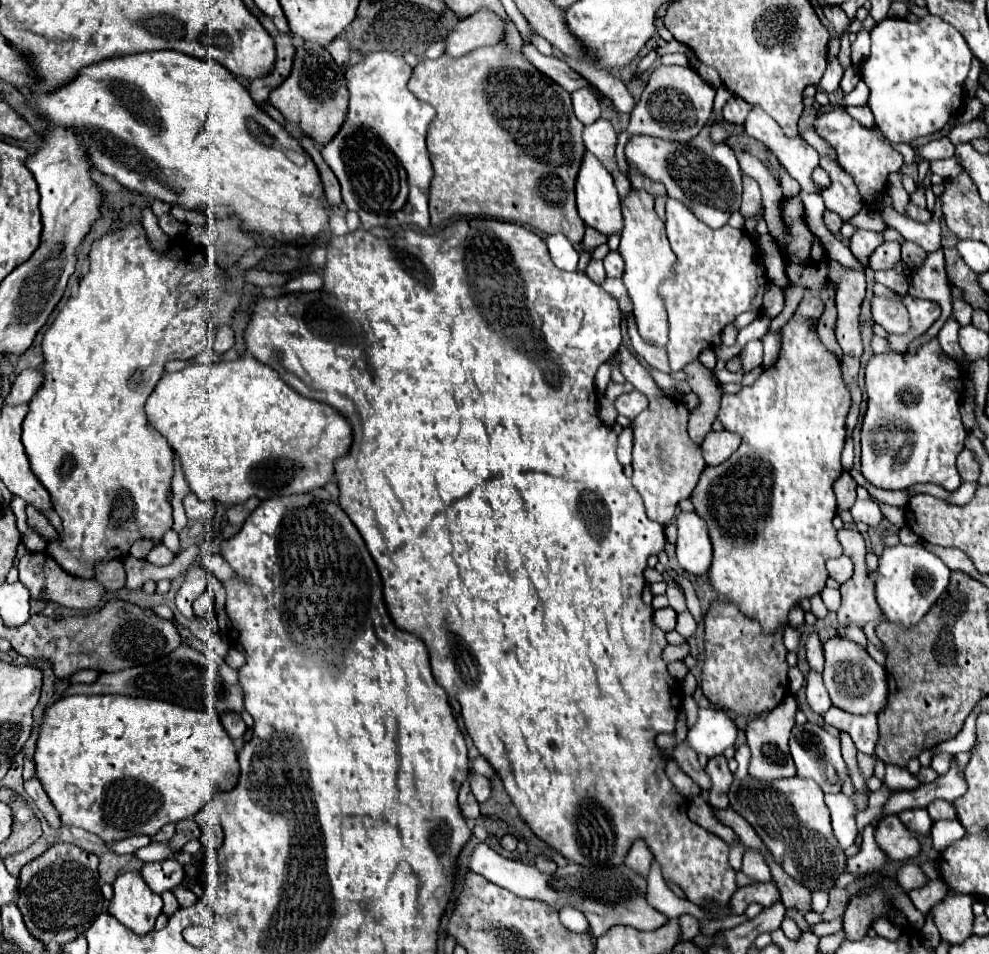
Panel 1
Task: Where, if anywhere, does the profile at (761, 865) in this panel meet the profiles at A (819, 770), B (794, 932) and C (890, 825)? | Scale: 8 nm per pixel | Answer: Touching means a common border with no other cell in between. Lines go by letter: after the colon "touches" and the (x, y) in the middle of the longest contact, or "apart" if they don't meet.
A: apart
B: apart
C: apart

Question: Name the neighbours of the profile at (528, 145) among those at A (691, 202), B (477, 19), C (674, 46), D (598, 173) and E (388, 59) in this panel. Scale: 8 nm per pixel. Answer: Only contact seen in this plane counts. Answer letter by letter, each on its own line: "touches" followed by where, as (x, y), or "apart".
A: apart
B: touches (479, 47)
C: apart
D: touches (575, 192)
E: touches (425, 140)

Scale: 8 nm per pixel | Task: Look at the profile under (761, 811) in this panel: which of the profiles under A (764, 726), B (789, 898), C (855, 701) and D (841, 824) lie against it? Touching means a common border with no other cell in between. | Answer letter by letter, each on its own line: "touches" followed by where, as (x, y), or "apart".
A: touches (770, 780)
B: touches (788, 874)
C: apart
D: touches (831, 823)

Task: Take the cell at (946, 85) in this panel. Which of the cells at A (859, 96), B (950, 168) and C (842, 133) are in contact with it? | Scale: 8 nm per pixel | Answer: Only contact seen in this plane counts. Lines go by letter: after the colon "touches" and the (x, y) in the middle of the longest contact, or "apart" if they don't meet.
A: touches (867, 90)
B: apart
C: touches (881, 132)

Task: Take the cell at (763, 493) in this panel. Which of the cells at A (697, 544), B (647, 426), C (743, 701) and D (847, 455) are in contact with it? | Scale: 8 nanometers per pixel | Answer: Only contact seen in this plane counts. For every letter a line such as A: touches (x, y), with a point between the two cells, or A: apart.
A: touches (709, 538)
B: touches (696, 482)
C: touches (751, 617)
D: touches (841, 454)

